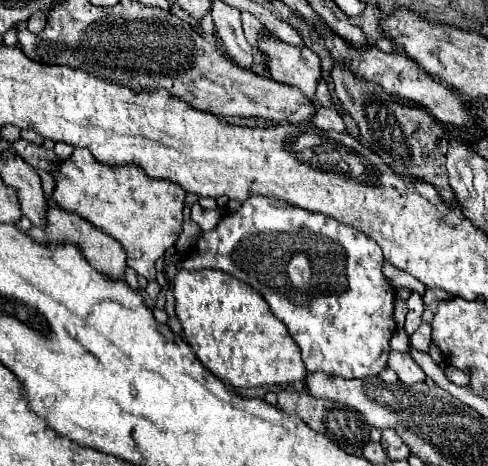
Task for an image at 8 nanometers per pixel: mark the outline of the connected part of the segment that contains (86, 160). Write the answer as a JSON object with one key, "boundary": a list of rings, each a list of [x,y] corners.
{"boundary":[[[74,148],[72,156],[60,162],[60,170],[54,172],[56,178],[56,190],[52,200],[70,212],[76,212],[78,216],[82,216],[84,220],[92,222],[96,228],[100,228],[102,232],[110,234],[112,238],[116,238],[122,248],[126,250],[128,256],[128,266],[132,266],[136,270],[136,274],[154,280],[156,278],[156,260],[176,244],[180,232],[182,232],[182,222],[184,222],[184,198],[186,192],[184,188],[180,188],[178,184],[172,184],[168,180],[156,180],[144,174],[142,168],[136,166],[108,166],[98,162],[92,152],[88,148]]]}

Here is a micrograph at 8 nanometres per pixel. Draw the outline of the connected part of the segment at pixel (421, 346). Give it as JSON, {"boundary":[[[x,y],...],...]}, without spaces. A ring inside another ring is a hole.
{"boundary":[[[422,322],[420,328],[410,336],[410,346],[414,350],[420,350],[420,352],[426,352],[428,346],[430,346],[430,338],[432,338],[432,326]]]}

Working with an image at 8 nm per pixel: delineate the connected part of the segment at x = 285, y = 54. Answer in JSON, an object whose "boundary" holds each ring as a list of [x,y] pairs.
{"boundary":[[[268,36],[256,44],[268,58],[272,80],[296,86],[308,100],[316,100],[316,86],[322,80],[320,58],[306,46],[290,46],[276,36]]]}

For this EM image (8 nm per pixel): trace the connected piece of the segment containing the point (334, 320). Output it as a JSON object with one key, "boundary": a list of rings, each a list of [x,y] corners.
{"boundary":[[[250,196],[238,212],[224,216],[210,232],[202,232],[196,250],[178,264],[186,270],[216,268],[250,284],[268,302],[272,314],[280,318],[294,342],[302,350],[308,372],[328,372],[344,378],[374,376],[386,368],[390,336],[396,328],[392,318],[394,288],[382,274],[384,256],[380,246],[360,230],[330,216],[296,208],[284,200]]]}

